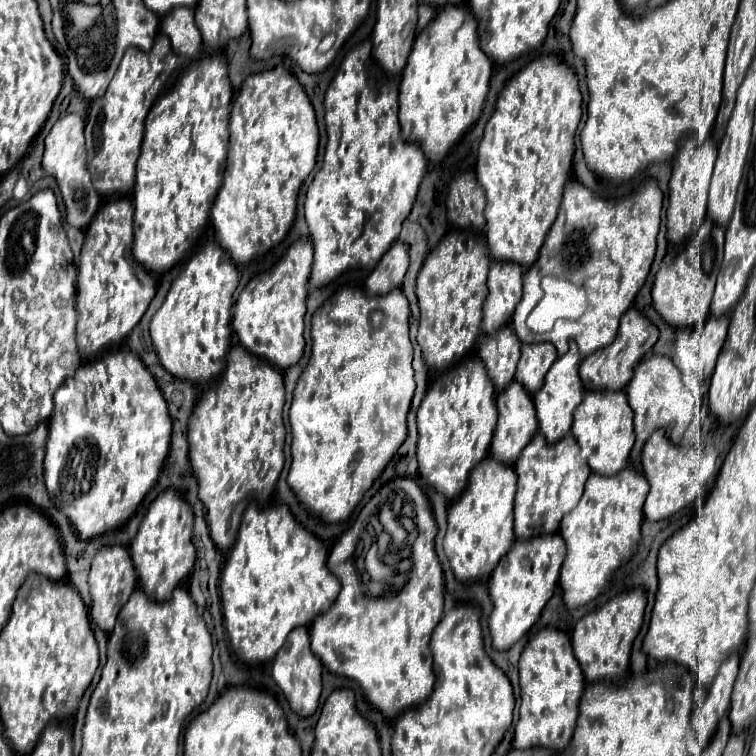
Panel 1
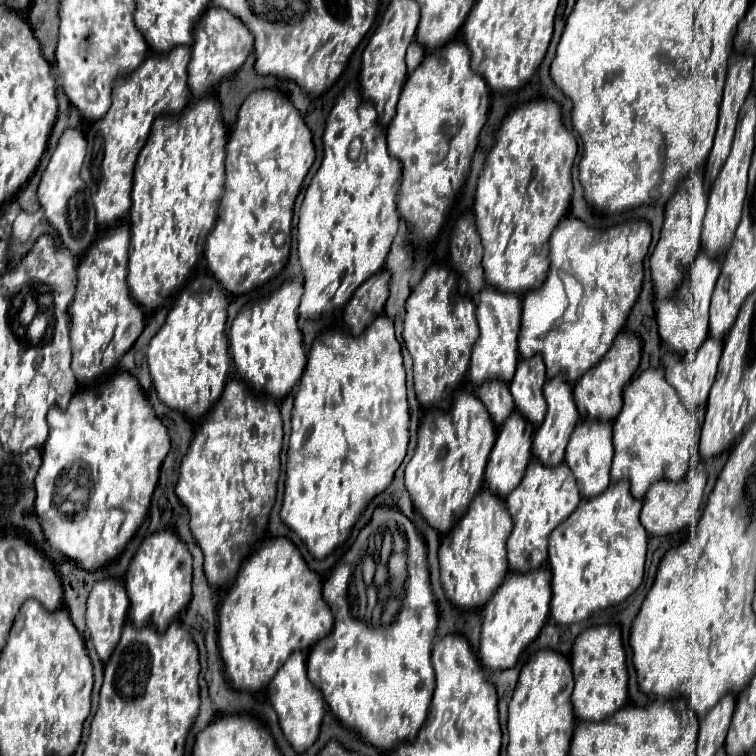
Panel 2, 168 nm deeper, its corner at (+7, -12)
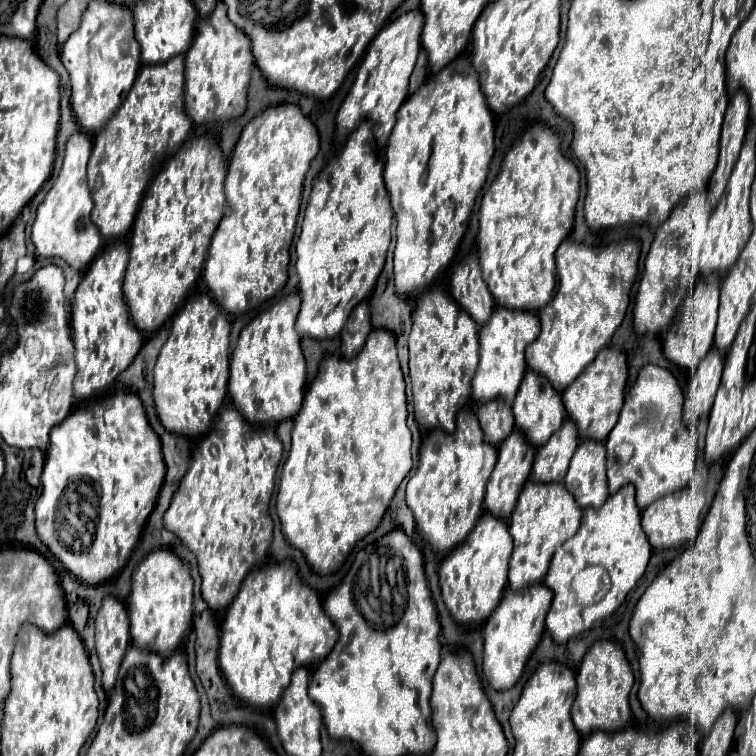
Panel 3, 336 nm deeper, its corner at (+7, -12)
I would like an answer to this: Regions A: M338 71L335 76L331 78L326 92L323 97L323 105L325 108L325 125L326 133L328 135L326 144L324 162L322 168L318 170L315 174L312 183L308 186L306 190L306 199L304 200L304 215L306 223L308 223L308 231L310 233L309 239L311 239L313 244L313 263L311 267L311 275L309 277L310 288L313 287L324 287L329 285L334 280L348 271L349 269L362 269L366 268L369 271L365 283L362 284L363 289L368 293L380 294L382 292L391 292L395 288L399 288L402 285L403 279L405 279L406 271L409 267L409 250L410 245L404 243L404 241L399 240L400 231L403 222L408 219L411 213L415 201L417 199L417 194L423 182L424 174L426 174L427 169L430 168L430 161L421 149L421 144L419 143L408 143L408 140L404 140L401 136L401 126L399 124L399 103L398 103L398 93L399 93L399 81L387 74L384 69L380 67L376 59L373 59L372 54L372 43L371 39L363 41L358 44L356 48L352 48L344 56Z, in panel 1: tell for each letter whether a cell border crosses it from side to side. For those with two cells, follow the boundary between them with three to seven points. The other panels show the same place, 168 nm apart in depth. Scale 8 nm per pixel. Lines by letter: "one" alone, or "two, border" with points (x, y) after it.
A: two, border (398, 240), (380, 257), (370, 272)

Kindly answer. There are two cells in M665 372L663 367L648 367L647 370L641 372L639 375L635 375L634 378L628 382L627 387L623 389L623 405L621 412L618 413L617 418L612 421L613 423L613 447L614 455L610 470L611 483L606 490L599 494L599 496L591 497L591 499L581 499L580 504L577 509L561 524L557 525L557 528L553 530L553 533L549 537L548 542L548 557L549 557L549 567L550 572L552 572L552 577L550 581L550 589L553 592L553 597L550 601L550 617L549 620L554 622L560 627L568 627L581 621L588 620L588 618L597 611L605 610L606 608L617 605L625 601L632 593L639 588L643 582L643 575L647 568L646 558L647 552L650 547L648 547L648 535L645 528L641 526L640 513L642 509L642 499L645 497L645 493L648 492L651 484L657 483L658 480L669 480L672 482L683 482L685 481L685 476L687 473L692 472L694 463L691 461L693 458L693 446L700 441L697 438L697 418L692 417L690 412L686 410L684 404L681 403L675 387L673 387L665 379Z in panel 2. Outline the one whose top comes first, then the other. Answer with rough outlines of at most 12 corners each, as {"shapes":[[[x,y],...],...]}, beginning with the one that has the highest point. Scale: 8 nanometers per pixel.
{"shapes":[[[663,367],[623,389],[611,483],[692,472],[697,418]],[[628,480],[549,537],[549,620],[625,601],[647,568]]]}

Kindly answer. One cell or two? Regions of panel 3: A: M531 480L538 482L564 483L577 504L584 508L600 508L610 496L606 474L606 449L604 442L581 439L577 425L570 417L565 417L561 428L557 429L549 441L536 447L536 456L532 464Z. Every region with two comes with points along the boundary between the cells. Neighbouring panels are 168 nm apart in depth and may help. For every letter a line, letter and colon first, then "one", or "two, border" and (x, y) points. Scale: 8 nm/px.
A: two, border (581, 439), (570, 457), (563, 479), (564, 482)

